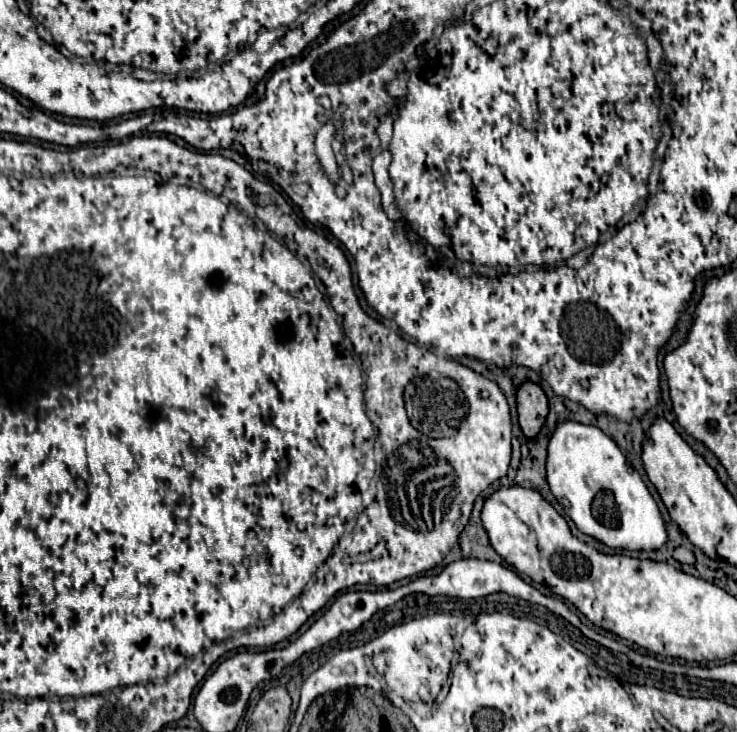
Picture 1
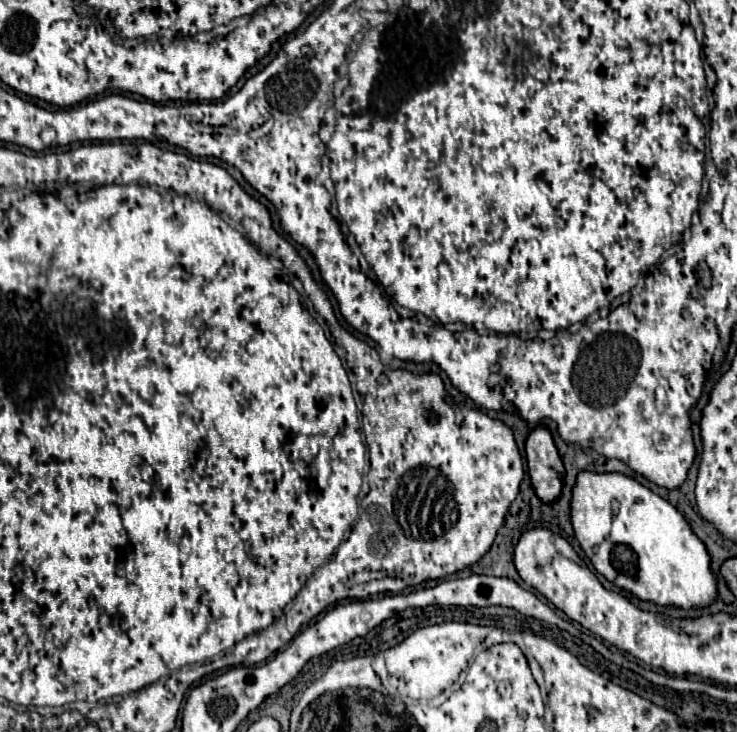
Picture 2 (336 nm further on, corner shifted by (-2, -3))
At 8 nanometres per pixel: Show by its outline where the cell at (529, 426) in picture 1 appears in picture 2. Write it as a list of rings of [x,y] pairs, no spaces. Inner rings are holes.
[[[536,426],[526,440],[526,462],[532,486],[542,502],[554,502],[562,490],[564,464],[548,426]]]

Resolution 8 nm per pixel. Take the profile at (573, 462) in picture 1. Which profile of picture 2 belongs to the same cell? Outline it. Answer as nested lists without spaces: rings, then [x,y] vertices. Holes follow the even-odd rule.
[[[578,472],[576,484],[572,488],[570,518],[576,540],[584,554],[590,558],[594,568],[610,582],[614,580],[618,588],[632,592],[640,600],[648,600],[660,606],[696,608],[714,600],[716,580],[710,572],[710,556],[706,546],[698,540],[684,516],[668,500],[654,494],[634,478],[628,478],[620,472]]]

